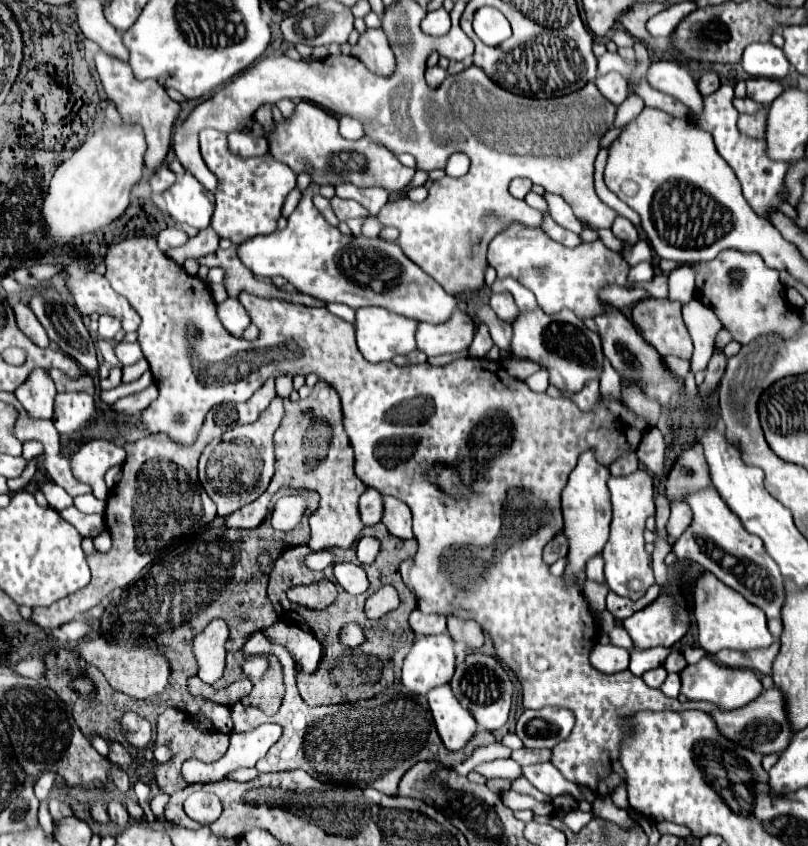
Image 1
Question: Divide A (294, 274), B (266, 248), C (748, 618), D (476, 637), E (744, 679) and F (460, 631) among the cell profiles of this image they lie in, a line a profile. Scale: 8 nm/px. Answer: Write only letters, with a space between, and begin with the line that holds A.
A B
C
D F
E

